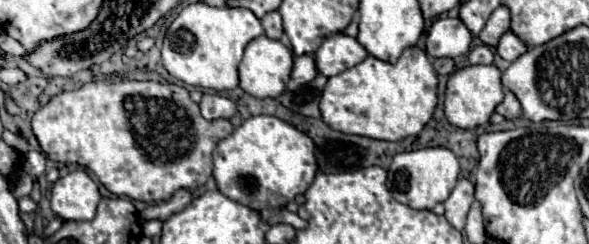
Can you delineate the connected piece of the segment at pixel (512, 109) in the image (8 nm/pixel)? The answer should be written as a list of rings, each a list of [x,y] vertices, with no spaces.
[[[506,91],[504,101],[496,107],[496,113],[500,113],[506,119],[520,119],[522,117],[522,109],[520,109],[520,101],[516,101],[516,95]]]

